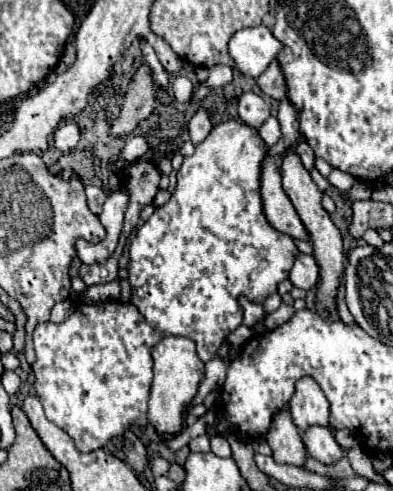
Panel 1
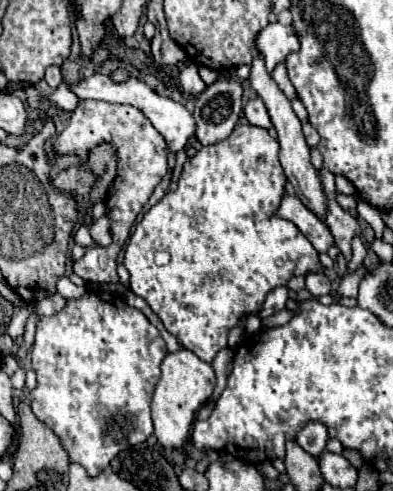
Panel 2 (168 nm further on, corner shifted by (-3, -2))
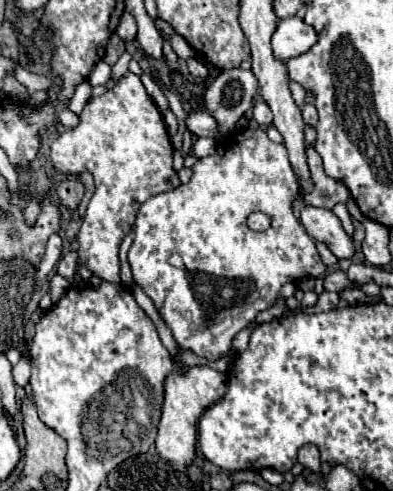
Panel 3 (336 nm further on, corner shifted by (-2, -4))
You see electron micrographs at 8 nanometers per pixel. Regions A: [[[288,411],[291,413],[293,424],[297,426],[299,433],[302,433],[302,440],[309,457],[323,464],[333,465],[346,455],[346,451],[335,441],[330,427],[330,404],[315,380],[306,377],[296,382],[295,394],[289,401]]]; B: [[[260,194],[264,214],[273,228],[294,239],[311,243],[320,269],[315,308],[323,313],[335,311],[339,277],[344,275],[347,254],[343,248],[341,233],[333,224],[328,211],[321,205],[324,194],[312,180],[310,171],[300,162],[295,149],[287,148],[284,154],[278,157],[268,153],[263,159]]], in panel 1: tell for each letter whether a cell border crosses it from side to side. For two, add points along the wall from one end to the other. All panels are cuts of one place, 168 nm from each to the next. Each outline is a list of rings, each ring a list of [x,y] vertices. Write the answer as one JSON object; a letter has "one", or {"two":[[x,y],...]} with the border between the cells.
{"A":{"two":[[329,427],[311,425],[301,432]]},"B":{"two":[[283,154],[280,166],[282,189],[290,199],[302,225],[309,235],[310,241]]}}

